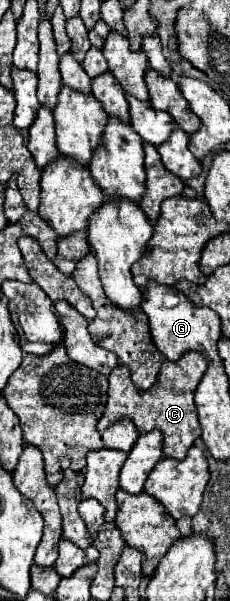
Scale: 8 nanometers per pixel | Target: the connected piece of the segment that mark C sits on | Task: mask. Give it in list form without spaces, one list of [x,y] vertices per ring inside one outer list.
[[[187,352],[177,362],[163,362],[157,384],[151,390],[141,392],[133,386],[129,370],[125,366],[117,366],[109,374],[109,400],[107,400],[101,420],[97,424],[99,430],[107,430],[113,422],[117,422],[121,418],[131,418],[139,432],[145,434],[151,430],[159,430],[163,434],[163,438],[165,438],[163,454],[167,458],[183,460],[187,450],[201,436],[193,394],[205,374],[205,370],[207,370],[207,360],[199,352]]]

